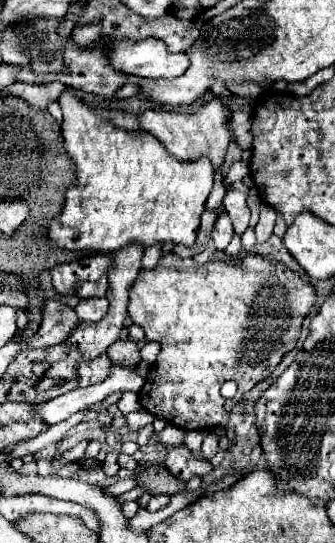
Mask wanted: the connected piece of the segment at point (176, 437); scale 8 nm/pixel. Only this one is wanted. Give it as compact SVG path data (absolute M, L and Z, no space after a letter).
M167 424L167 428L163 432L155 432L154 436L158 438L159 442L163 442L163 444L183 444L185 430Z

